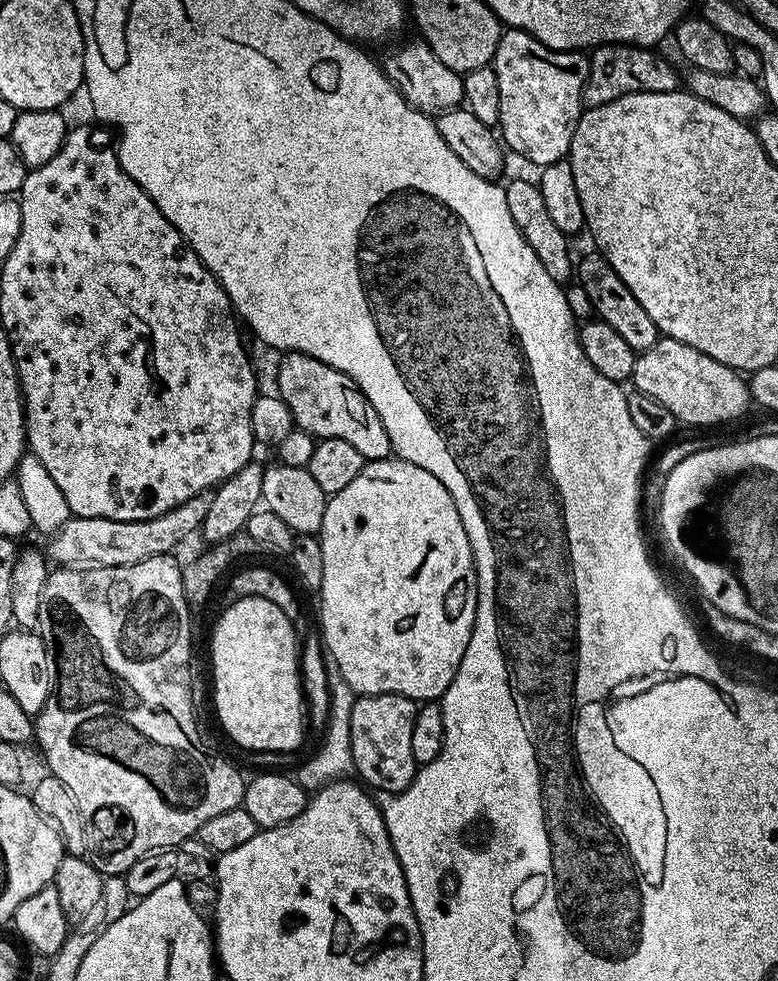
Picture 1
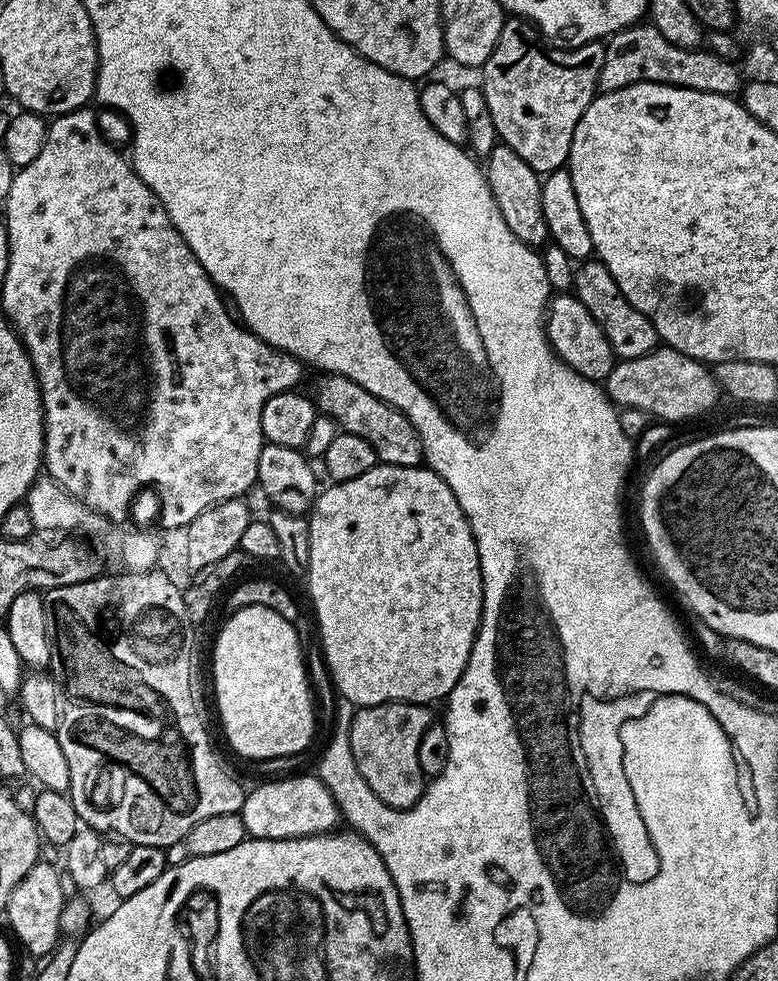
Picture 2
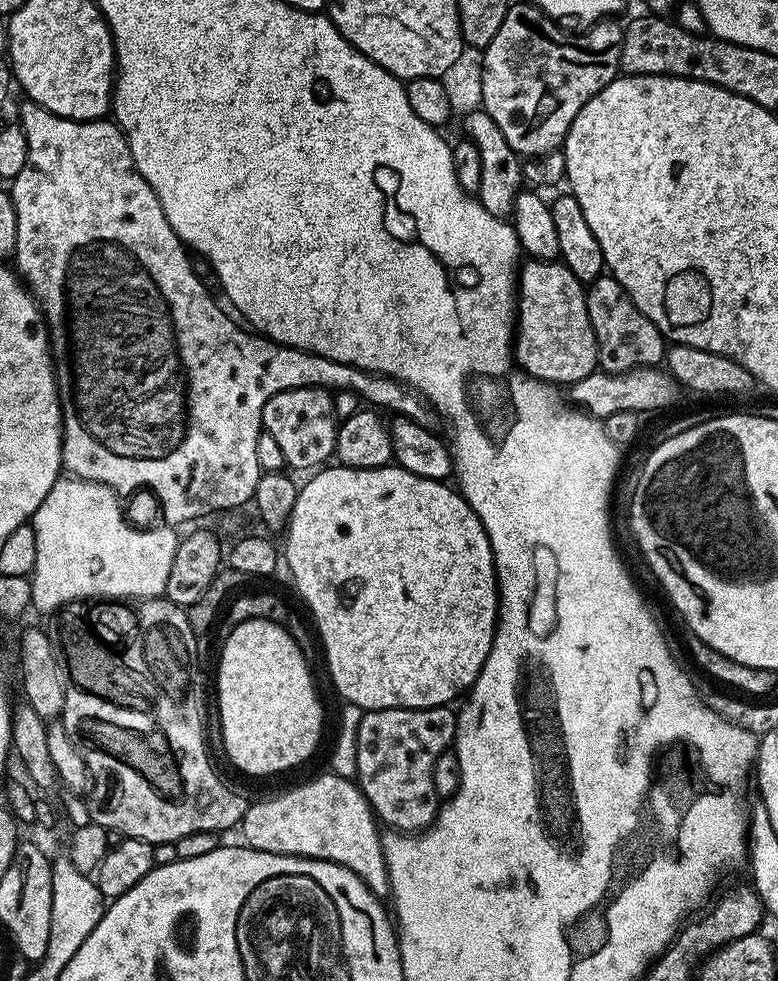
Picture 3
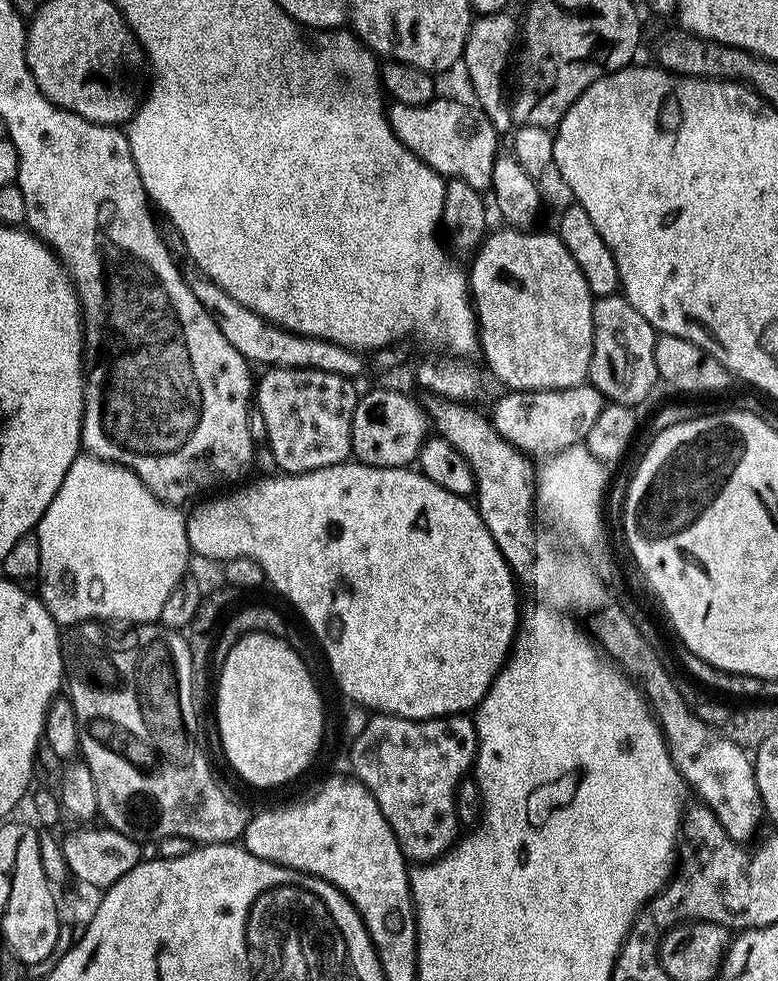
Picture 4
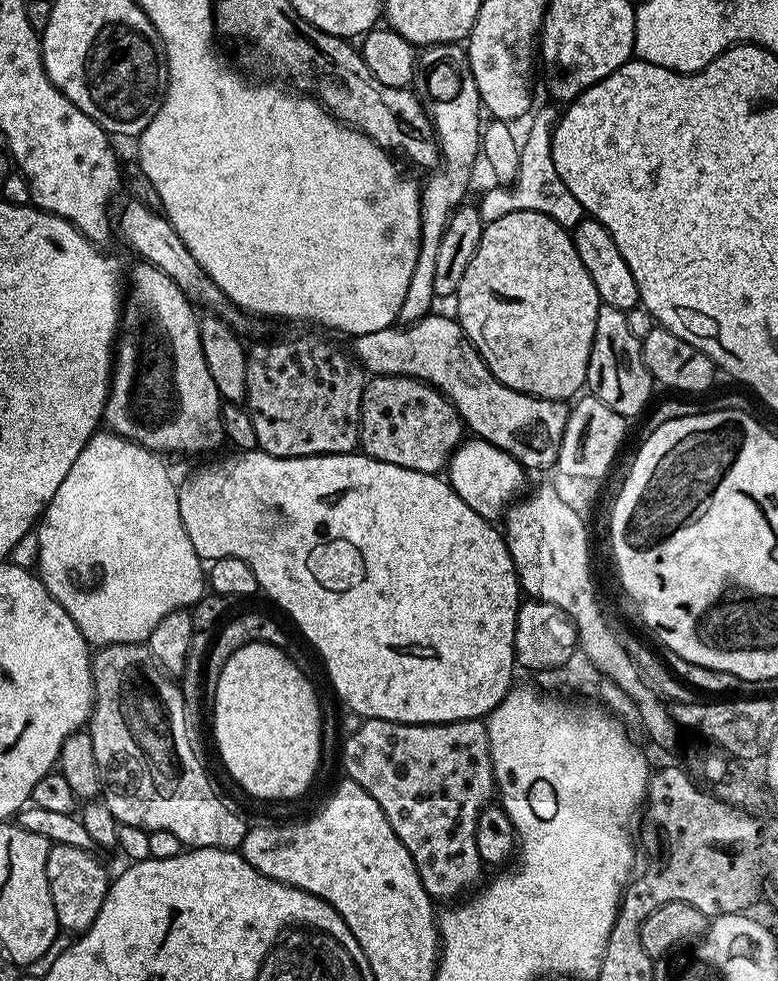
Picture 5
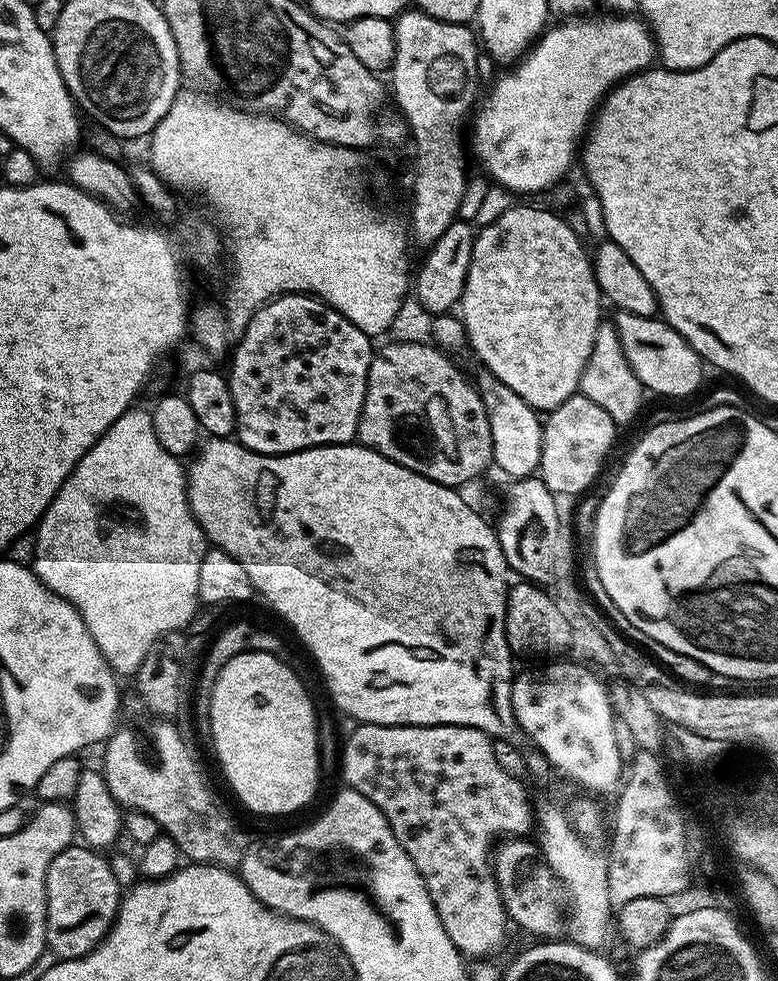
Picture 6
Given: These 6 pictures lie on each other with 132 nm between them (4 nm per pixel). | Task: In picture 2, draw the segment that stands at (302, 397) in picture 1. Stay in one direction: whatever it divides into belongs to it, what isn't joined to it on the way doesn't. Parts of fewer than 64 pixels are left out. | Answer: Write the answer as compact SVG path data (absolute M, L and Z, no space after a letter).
M324 374L319 378L320 385L314 395L317 409L325 416L333 416L343 431L358 434L358 438L366 438L366 442L374 446L379 463L415 468L424 460L424 447L416 427L397 408L392 408L385 400L379 400L370 394L370 390L358 386L358 382L345 376Z

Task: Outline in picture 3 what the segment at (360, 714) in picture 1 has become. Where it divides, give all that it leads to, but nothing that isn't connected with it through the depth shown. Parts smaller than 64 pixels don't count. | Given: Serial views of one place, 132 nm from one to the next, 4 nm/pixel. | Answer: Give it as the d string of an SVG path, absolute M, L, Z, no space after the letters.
M448 706L443 708L378 708L365 711L361 715L358 734L356 735L356 775L354 780L355 783L360 785L361 792L368 799L368 804L381 825L388 824L384 826L398 832L423 832L425 828L429 828L435 822L438 811L438 797L434 790L434 762L438 762L441 754L453 747L456 738L456 717L457 713Z

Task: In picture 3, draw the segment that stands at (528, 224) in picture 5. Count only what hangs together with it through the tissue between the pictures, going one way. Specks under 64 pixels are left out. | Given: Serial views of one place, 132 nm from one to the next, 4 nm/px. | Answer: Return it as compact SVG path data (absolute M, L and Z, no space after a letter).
M559 259L523 261L514 325L514 359L520 371L557 386L577 384L597 371L596 339L586 314L585 291L585 285Z

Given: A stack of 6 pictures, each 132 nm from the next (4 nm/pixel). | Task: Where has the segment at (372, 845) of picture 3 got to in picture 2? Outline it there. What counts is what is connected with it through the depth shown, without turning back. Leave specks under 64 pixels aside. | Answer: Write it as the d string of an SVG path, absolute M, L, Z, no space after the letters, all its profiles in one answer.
M319 775L288 776L285 780L268 780L249 791L239 810L242 822L253 840L289 840L303 836L319 836L337 827L336 819L342 813L330 790L320 781Z

